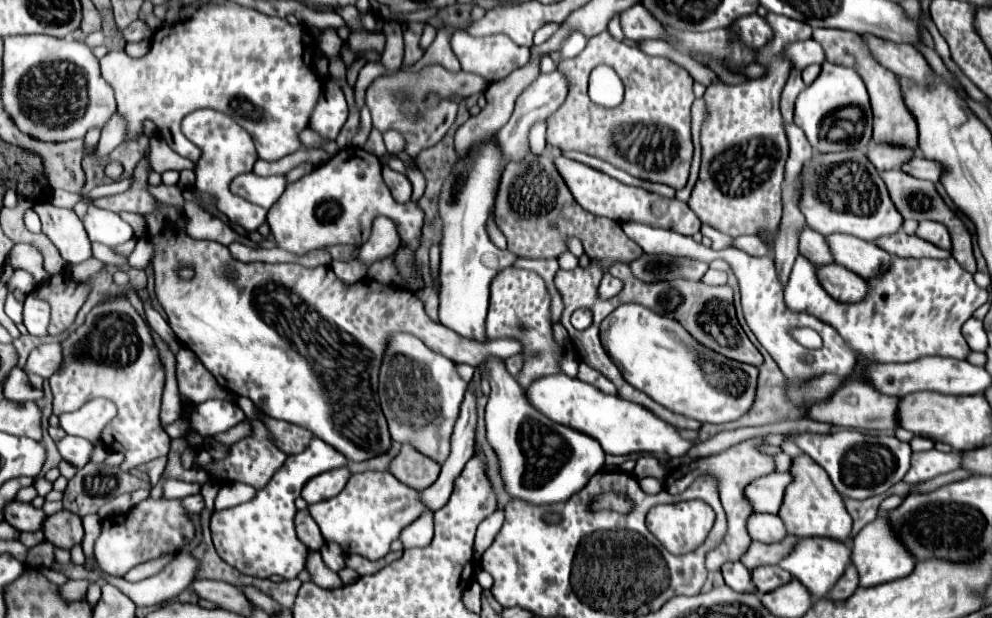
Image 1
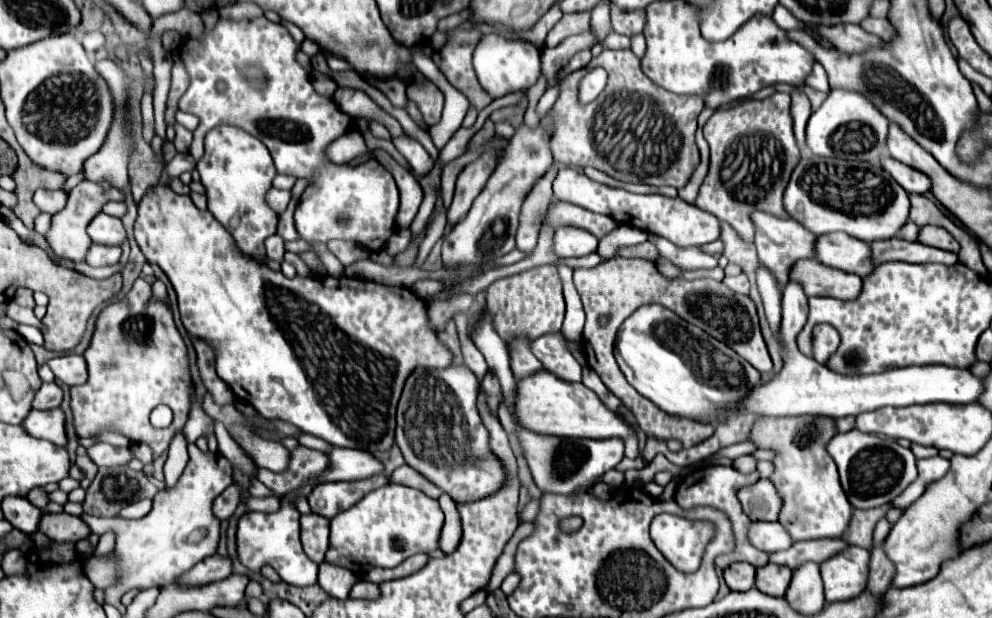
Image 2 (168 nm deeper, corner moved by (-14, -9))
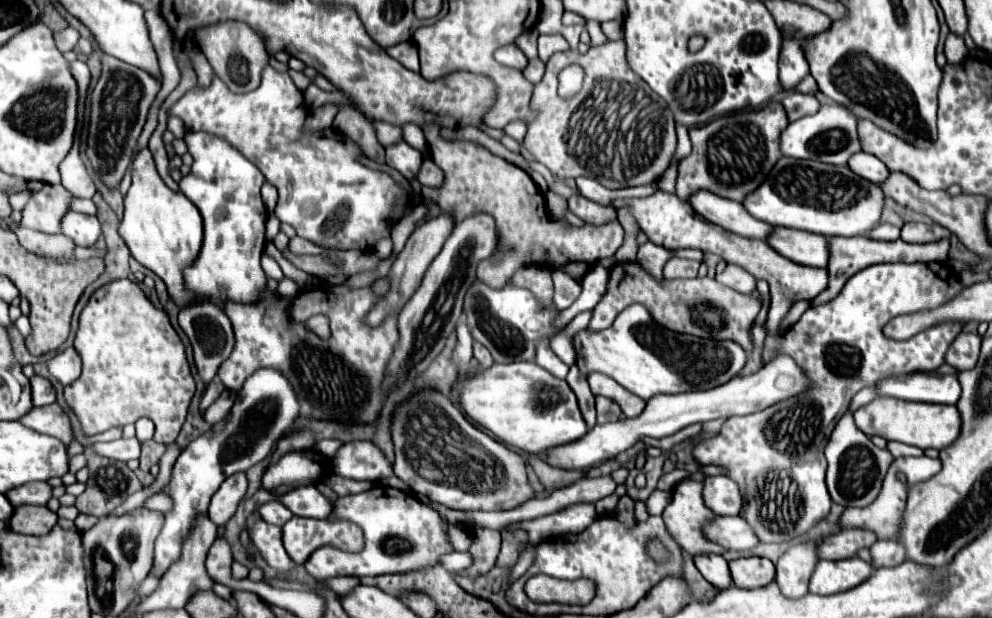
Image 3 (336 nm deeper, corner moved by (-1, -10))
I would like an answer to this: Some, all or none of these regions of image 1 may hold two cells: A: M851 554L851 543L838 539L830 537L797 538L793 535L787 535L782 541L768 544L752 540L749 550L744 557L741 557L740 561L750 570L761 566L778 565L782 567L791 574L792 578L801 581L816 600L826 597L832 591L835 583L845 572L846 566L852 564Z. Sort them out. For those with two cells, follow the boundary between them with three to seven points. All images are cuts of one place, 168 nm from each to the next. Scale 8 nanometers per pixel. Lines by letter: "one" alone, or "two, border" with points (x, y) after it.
A: two, border (800, 538), (790, 552), (778, 564)

